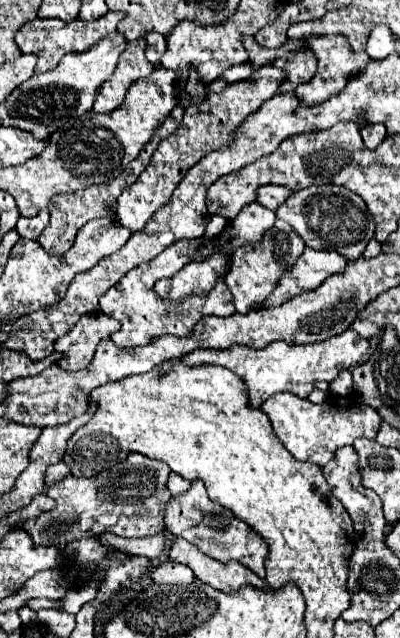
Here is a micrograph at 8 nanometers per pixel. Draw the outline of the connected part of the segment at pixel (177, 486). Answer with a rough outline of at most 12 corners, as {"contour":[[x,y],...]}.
{"contour":[[170,473],[168,489],[172,497],[186,493],[190,481]]}

